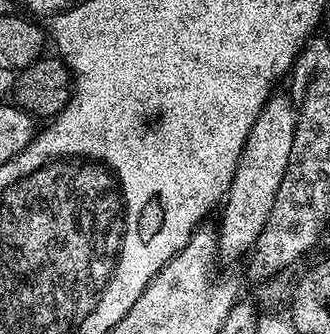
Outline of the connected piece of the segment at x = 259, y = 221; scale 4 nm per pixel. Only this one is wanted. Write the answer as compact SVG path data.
M271 95L270 101L260 110L260 118L256 118L256 126L248 134L244 142L244 150L240 154L240 162L236 166L236 174L230 183L221 205L222 226L217 227L218 251L223 257L234 260L253 249L258 235L268 222L268 214L272 214L272 202L276 202L276 190L280 190L280 182L284 182L284 170L288 170L288 158L292 155L292 138L296 134L296 105L289 95Z

